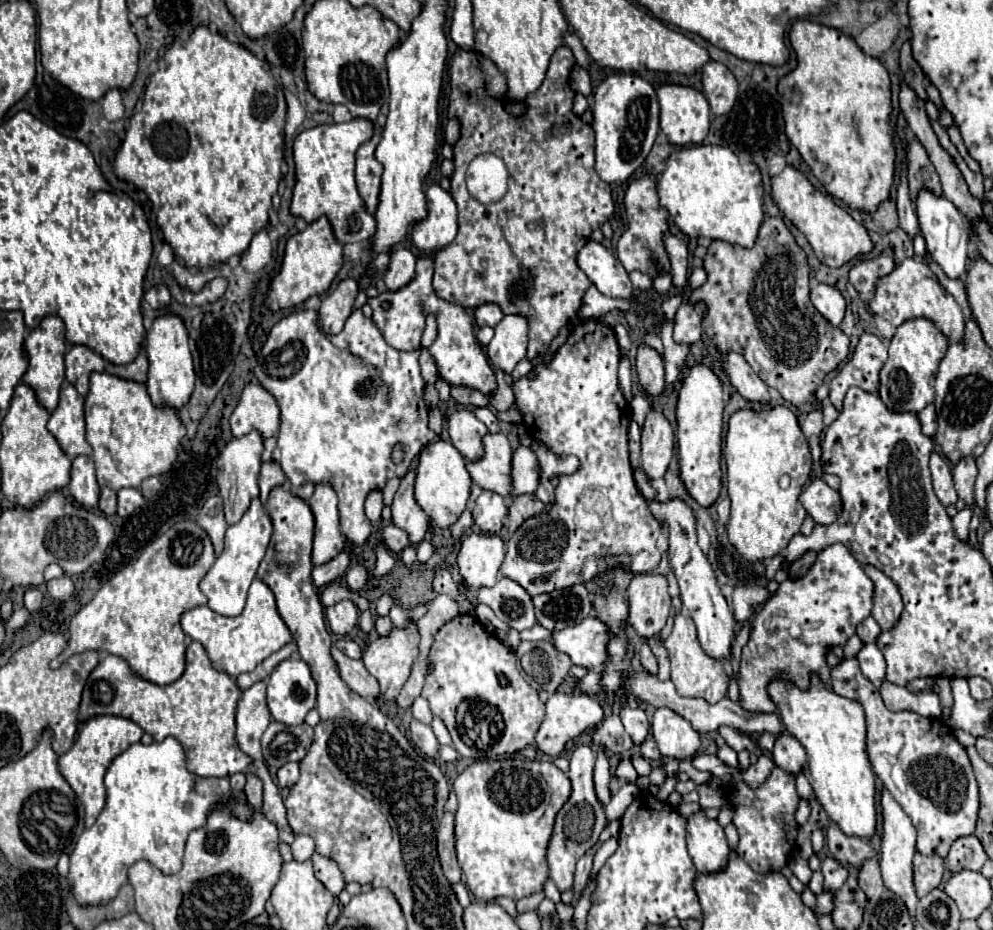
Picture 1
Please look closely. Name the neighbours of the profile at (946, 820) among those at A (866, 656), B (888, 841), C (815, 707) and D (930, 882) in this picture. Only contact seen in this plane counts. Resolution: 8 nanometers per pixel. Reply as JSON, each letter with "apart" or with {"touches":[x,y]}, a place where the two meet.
{"A":{"touches":[863,675]},"B":{"touches":[906,814]},"C":{"touches":[865,723]},"D":{"touches":[929,855]}}

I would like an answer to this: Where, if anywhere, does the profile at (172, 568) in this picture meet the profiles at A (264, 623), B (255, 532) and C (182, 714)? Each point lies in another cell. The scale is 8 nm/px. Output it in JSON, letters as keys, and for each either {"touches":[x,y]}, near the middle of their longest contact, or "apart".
{"A":{"touches":[182,614]},"B":{"touches":[202,579]},"C":{"touches":[145,677]}}

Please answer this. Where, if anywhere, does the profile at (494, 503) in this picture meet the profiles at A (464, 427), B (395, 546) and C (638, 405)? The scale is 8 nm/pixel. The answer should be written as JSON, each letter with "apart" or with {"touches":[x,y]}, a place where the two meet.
{"A":"apart","B":"apart","C":"apart"}

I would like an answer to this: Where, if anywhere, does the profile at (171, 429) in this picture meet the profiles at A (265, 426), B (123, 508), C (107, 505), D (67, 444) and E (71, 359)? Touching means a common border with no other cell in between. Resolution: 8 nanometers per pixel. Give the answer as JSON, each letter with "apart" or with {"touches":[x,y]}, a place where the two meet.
{"A":"apart","B":{"touches":[128,487]},"C":{"touches":[109,487]},"D":{"touches":[85,427]},"E":{"touches":[89,380]}}

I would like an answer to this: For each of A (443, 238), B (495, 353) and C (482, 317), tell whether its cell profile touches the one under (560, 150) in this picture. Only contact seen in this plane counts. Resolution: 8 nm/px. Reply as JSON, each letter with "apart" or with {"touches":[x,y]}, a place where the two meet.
{"A":{"touches":[457,224]},"B":{"touches":[528,328]},"C":{"touches":[491,302]}}

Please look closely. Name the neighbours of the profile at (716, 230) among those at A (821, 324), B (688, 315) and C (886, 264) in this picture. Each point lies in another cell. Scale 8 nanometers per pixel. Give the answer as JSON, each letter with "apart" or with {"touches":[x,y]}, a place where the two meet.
{"A":{"touches":[741,245]},"B":"apart","C":"apart"}

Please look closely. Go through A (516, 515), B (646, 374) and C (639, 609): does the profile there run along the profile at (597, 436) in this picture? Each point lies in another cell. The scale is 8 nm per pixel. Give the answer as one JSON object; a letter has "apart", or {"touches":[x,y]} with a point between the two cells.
{"A":{"touches":[528,518]},"B":"apart","C":{"touches":[644,572]}}

